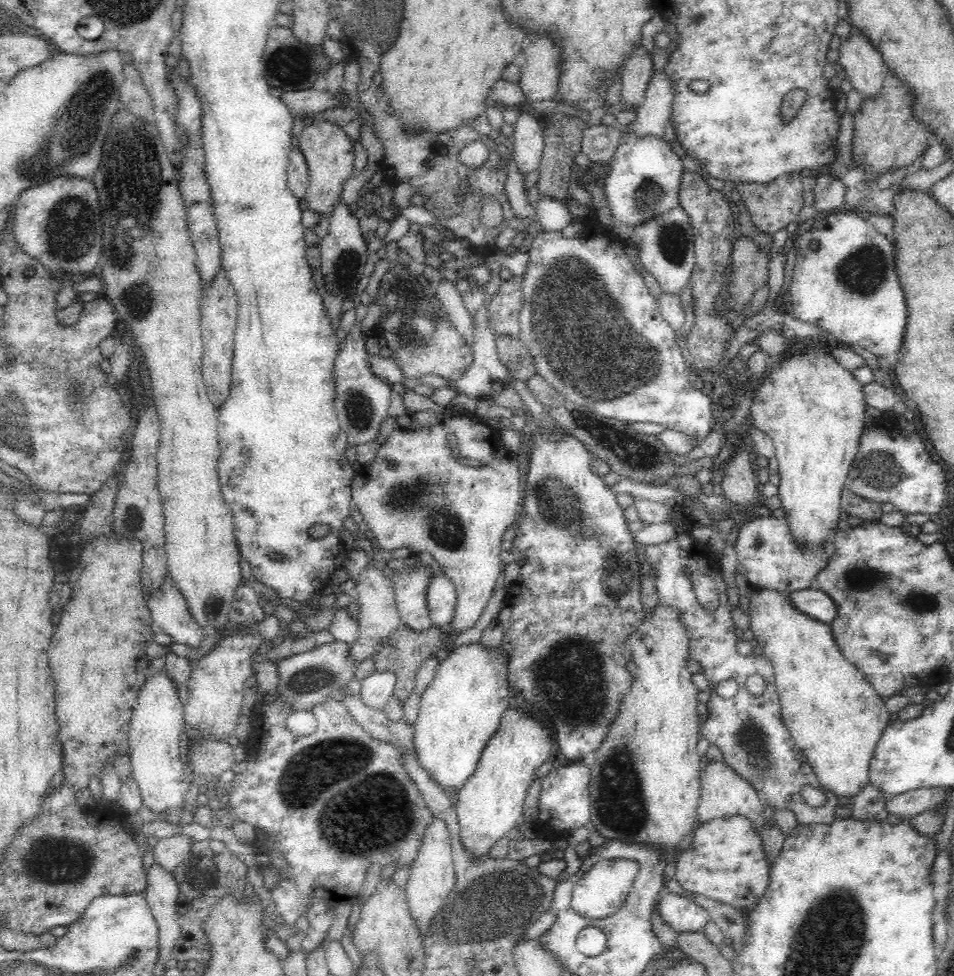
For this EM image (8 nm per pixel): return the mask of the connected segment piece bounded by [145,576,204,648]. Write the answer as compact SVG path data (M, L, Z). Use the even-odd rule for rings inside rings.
M168 576L159 591L145 598L155 630L169 634L173 642L198 648L204 632L192 619L183 595Z

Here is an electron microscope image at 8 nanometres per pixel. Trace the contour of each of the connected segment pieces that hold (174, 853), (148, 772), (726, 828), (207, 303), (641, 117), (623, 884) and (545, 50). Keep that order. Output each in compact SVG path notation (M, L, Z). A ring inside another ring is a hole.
M184 835L159 840L153 848L154 863L173 874L177 866L189 860L192 842L191 838Z
M160 670L142 685L128 731L129 759L134 782L138 784L142 806L153 813L179 810L188 790L184 764L180 760L180 734L183 729L183 704L170 677Z
M736 815L712 819L709 823L699 826L692 842L681 852L675 866L675 879L684 890L708 896L746 912L759 901L770 882L771 869L768 869L768 861L762 854L762 839L746 817Z
M222 272L214 277L207 287L203 287L201 302L201 337L203 359L201 371L211 403L219 409L230 396L231 372L233 365L234 337L237 327L237 296L227 274Z
M653 74L645 95L636 111L634 122L626 126L626 132L645 137L652 135L658 139L669 138L671 106L674 98L672 83L666 74Z
M599 860L590 866L590 870L587 870L572 888L570 907L589 919L606 918L616 914L624 906L638 871L638 863L633 860Z
M545 36L529 38L532 44L530 44L530 48L526 48L526 62L521 67L521 79L518 82L524 93L524 100L520 105L520 109L524 111L531 111L530 106L536 101L556 98L560 66L562 66L561 49L555 46L555 42L551 38L545 38Z

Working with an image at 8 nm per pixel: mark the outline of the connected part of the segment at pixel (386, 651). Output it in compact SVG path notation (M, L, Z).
M432 625L428 630L416 631L406 626L400 627L394 632L389 642L385 644L380 655L375 656L375 667L377 671L390 671L396 677L396 684L392 697L396 697L400 701L400 705L404 706L407 696L414 690L416 674L422 666L422 663L428 658L432 658L434 653L444 641L444 628L438 628Z

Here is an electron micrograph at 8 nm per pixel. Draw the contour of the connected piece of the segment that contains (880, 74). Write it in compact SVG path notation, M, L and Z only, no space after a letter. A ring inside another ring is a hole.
M856 28L851 30L850 38L841 44L838 63L844 69L846 80L864 99L875 99L885 81L886 66L881 53Z

